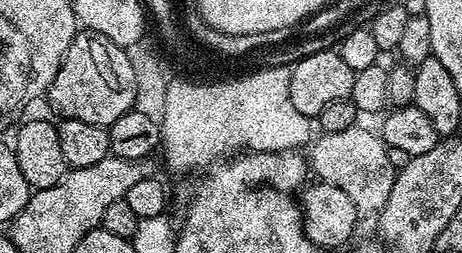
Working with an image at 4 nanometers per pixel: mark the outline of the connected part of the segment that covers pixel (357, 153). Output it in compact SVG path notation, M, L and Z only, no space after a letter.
M357 123L349 129L333 133L321 132L310 145L310 169L319 180L346 191L346 195L354 199L361 214L376 215L386 203L386 199L390 199L390 191L394 191L398 165L397 162L392 162L393 154L382 138L373 130L371 133L370 130L363 129L362 125Z

